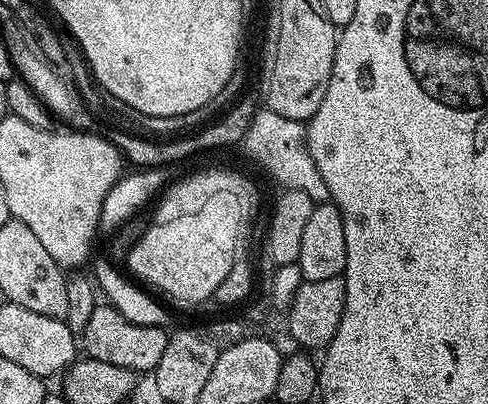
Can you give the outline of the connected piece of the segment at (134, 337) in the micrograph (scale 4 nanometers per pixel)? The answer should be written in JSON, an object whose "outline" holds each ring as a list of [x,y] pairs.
{"outline":[[[99,302],[95,310],[91,310],[91,318],[87,318],[87,326],[83,333],[83,352],[91,359],[123,366],[138,374],[149,374],[157,367],[159,358],[163,358],[163,350],[169,338],[170,333],[164,327],[136,325],[113,308],[112,304]]]}

